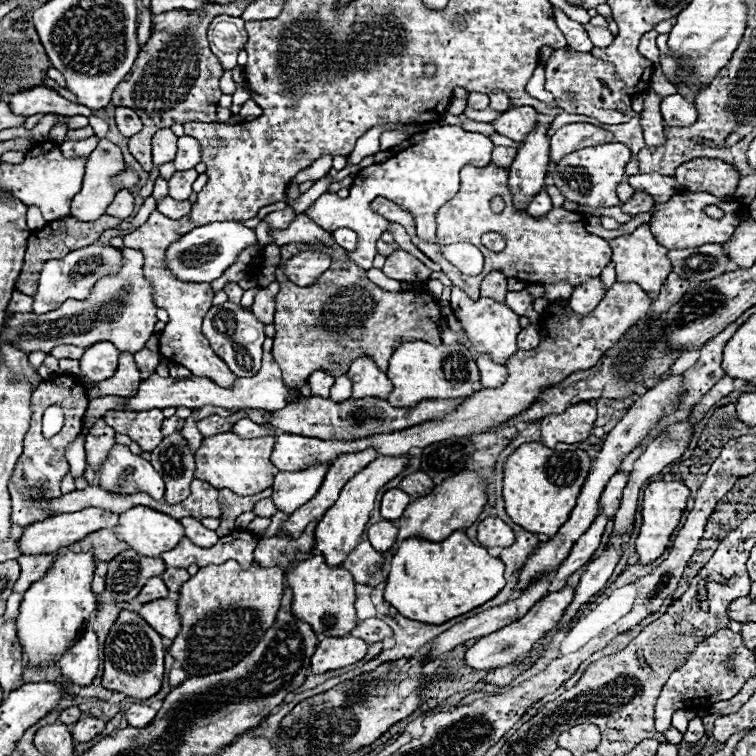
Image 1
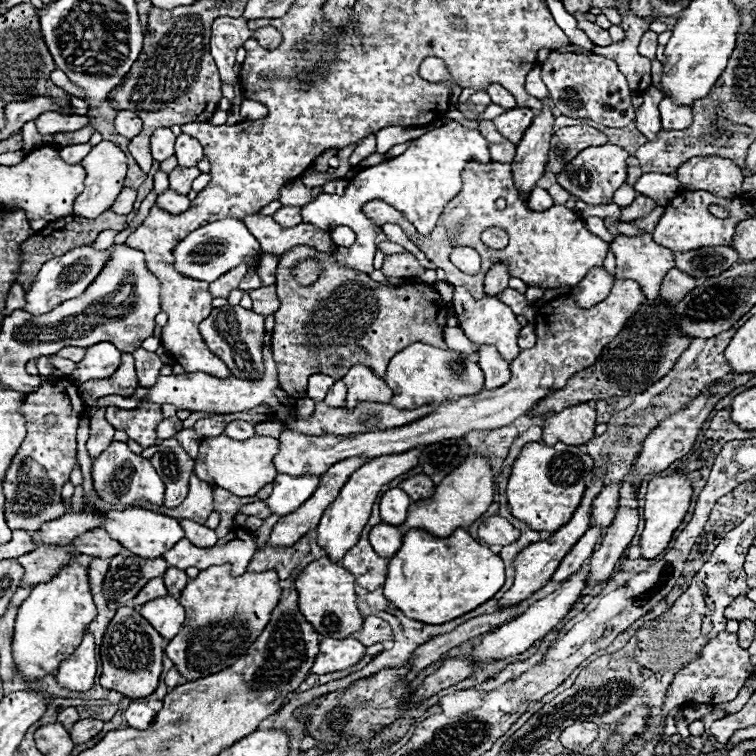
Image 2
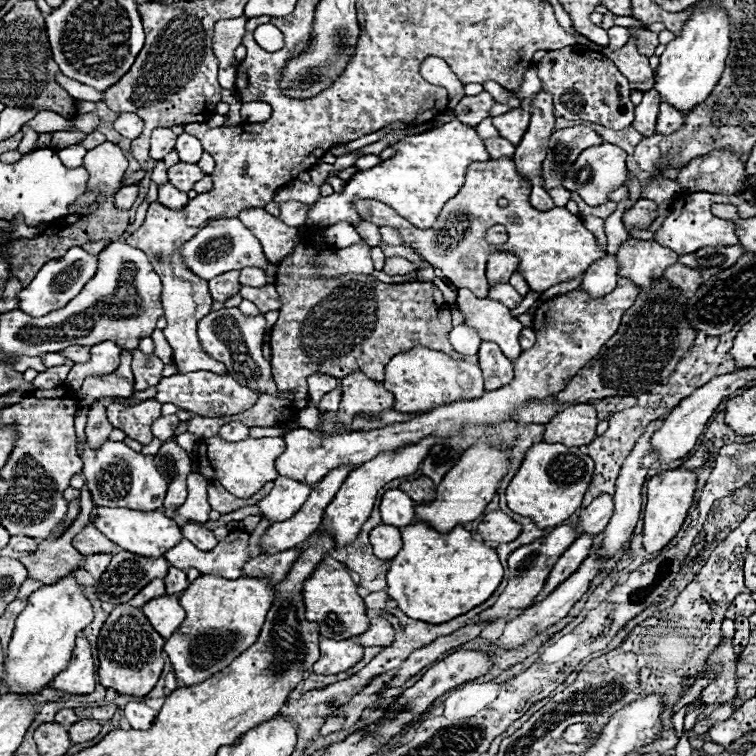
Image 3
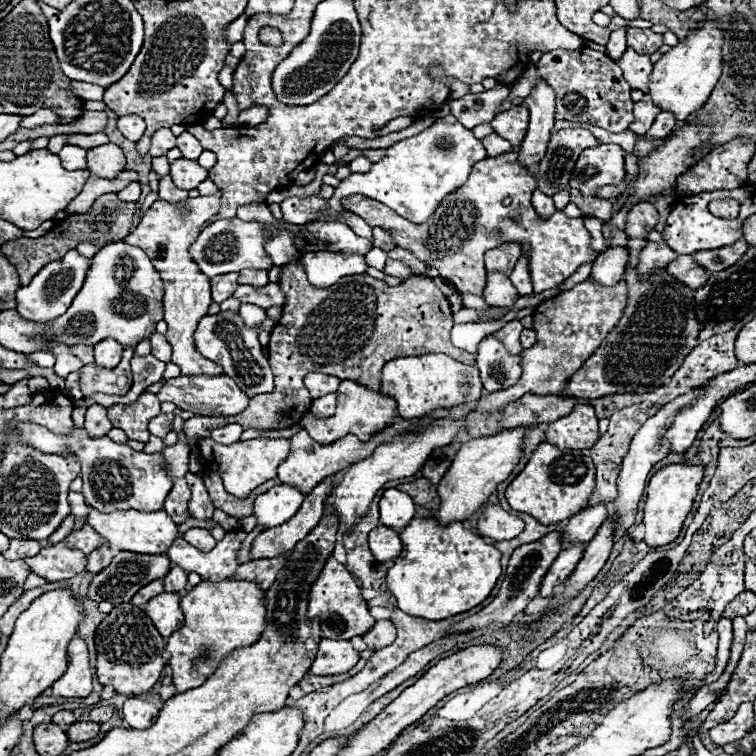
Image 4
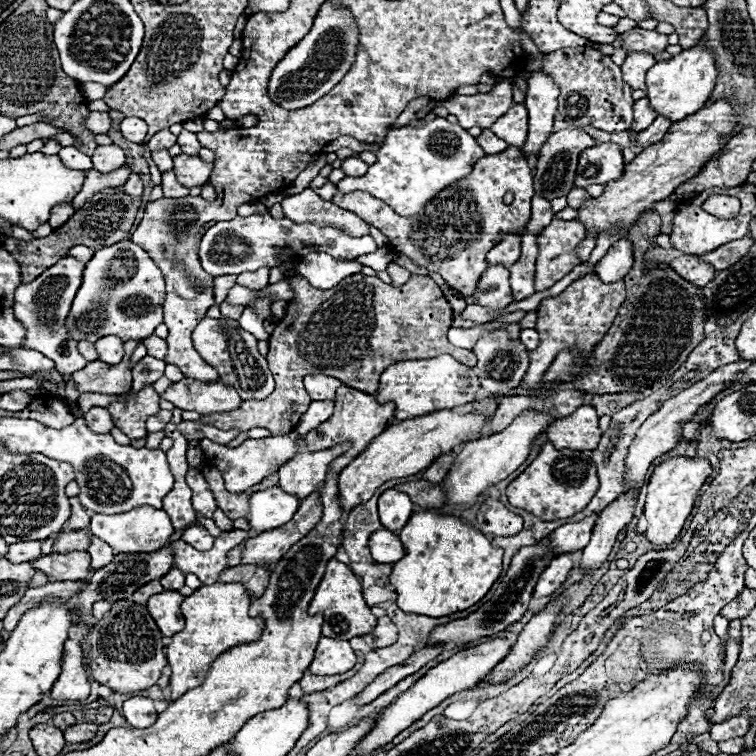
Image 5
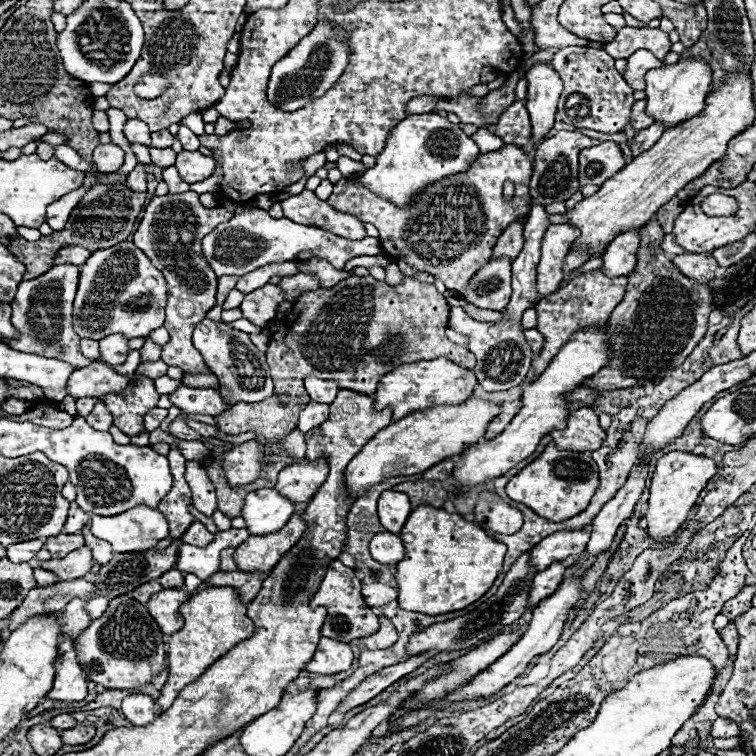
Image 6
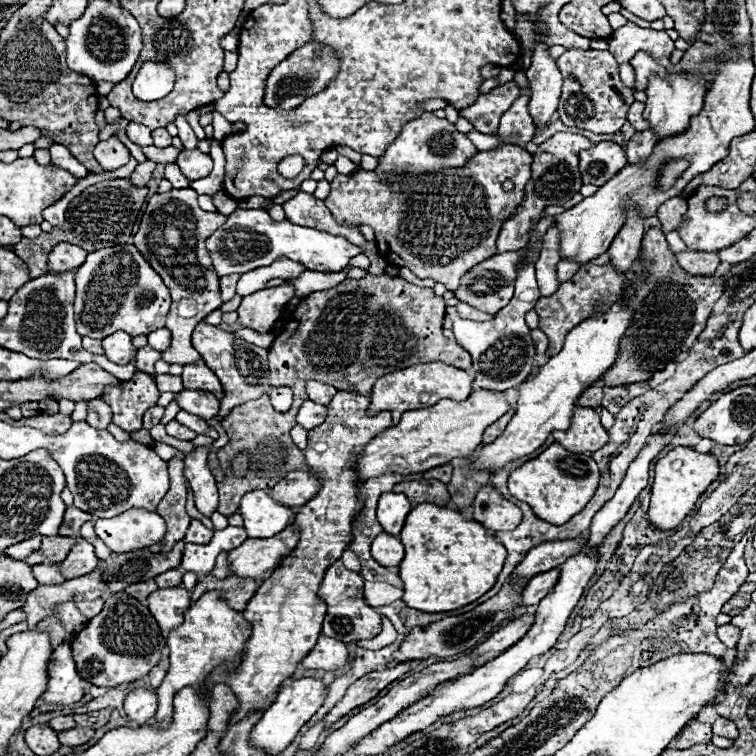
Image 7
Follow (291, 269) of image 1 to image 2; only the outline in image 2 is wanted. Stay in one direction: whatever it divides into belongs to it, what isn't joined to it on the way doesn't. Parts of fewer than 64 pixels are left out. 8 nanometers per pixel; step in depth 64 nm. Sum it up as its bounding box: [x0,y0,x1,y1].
[293,260,322,286]

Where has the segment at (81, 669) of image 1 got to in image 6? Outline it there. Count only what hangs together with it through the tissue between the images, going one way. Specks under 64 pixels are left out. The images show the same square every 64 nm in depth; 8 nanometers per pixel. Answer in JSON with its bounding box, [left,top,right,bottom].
[46,638,86,702]

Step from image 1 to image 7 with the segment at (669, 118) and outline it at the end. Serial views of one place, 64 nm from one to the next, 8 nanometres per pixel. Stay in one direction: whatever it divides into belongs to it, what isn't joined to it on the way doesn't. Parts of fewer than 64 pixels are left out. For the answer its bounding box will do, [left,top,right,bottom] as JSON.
[626,130,656,164]

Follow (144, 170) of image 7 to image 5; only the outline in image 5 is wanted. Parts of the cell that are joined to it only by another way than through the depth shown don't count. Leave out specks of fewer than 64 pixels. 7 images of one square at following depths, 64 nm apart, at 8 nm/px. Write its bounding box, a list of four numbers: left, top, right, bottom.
[122,172,144,196]

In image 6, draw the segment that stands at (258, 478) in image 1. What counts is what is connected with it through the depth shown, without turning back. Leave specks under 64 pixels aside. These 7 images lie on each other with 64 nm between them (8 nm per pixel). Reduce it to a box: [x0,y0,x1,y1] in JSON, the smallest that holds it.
[222,428,306,486]

